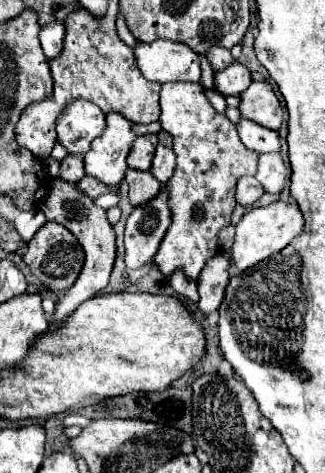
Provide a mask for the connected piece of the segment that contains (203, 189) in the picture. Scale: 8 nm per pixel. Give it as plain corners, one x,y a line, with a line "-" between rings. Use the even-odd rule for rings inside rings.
199,83
163,85
159,123
161,129
173,137
177,167
175,175
167,181
171,225
153,261
165,277
181,267
187,277
197,281
207,259
219,253
217,235
225,225
229,225
231,213
237,205
235,185
241,177
257,173
259,153
247,149
239,141
235,125
211,107

